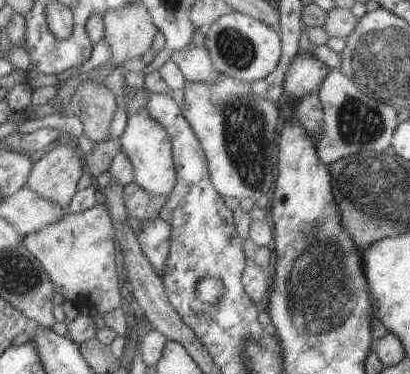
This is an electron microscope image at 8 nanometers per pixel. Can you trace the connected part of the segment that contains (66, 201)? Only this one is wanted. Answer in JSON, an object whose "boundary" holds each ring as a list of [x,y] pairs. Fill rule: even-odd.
{"boundary":[[[70,141],[64,146],[57,143],[44,154],[41,154],[37,157],[26,184],[33,192],[39,193],[44,199],[50,200],[62,209],[69,209],[73,197],[76,196],[76,192],[79,190],[77,184],[83,176],[81,158],[73,152],[73,149],[74,141]]]}

